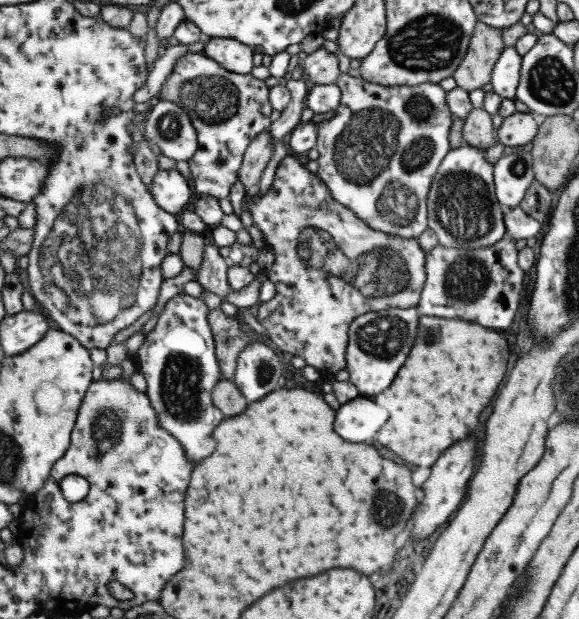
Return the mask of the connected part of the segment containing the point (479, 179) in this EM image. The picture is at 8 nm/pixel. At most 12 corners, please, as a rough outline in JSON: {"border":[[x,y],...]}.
{"border":[[450,148],[426,194],[445,248],[505,236],[485,150]]}

